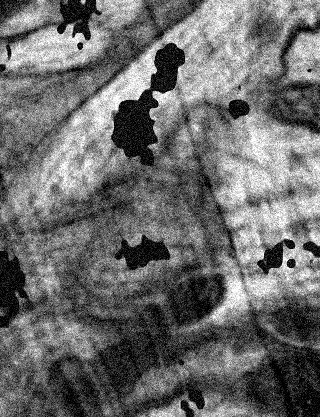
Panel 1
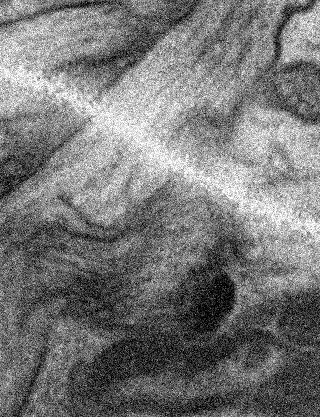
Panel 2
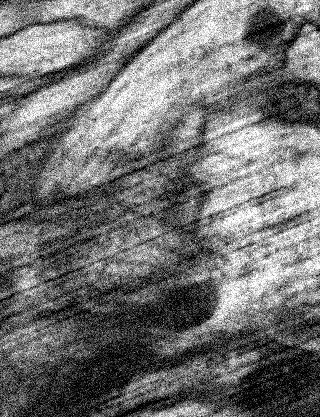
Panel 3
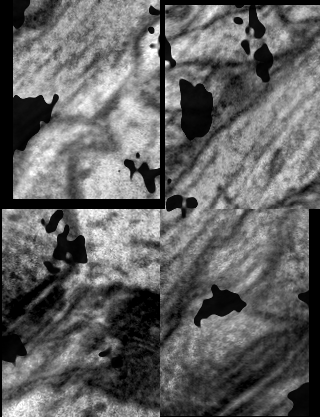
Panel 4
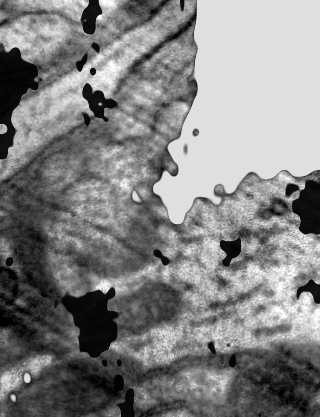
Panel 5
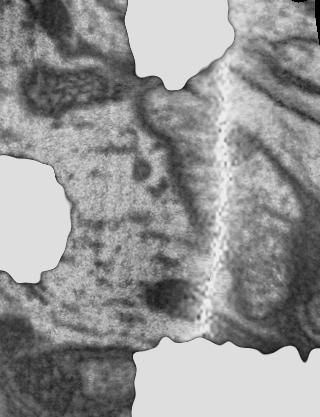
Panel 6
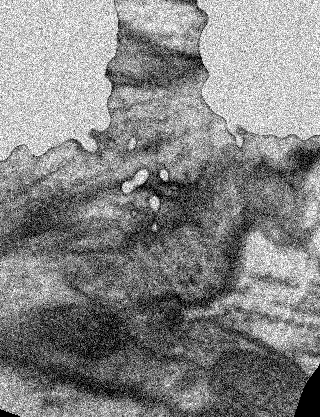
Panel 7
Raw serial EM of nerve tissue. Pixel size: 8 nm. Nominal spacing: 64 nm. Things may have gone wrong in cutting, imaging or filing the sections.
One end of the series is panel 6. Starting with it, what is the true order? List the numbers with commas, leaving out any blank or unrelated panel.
6, 5, 3, 1, 2, 4, 7

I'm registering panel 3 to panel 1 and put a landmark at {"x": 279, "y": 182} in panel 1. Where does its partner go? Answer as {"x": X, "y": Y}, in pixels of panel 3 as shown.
{"x": 283, "y": 179}

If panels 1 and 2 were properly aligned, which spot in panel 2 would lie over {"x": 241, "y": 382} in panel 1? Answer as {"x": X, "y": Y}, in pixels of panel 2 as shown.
{"x": 252, "y": 396}

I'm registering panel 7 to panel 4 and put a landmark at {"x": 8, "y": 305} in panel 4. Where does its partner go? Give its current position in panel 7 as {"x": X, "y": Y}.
{"x": 129, "y": 296}

